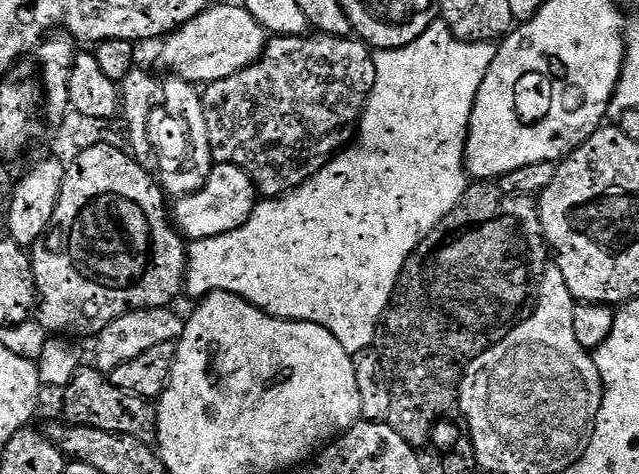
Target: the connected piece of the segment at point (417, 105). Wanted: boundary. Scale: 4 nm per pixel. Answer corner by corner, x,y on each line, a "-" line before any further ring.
431,22
424,30
424,34
420,34
420,38
416,38
416,42
408,46
375,51
376,82
372,86
370,97
366,100
366,108
362,112
362,118
358,122
358,130
352,143
343,148
333,160
327,162
312,179
306,180
300,187
293,188
284,196
266,198
255,203
254,212
236,230
228,234
193,241
188,248
184,281
185,295
201,298
209,292
236,294
270,316
281,320
299,320
312,322
316,326
324,326
324,330
328,330
332,338
336,338
336,342
344,346
346,352
353,354
367,351
373,345
370,343
373,340
375,343
379,339
382,317
386,315
390,299
394,297
398,279
408,258
420,246
422,239
462,201
462,195
467,190
466,136
470,133
470,119
476,102
476,94
492,66
495,51
495,45
490,42
473,44
467,40
456,39
450,33
450,27
441,22

